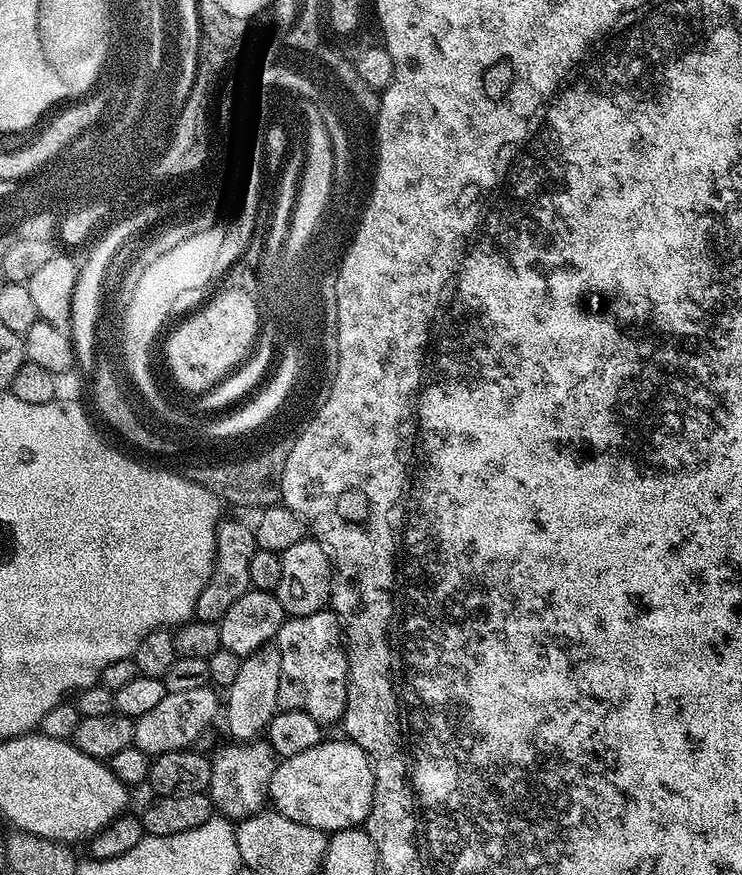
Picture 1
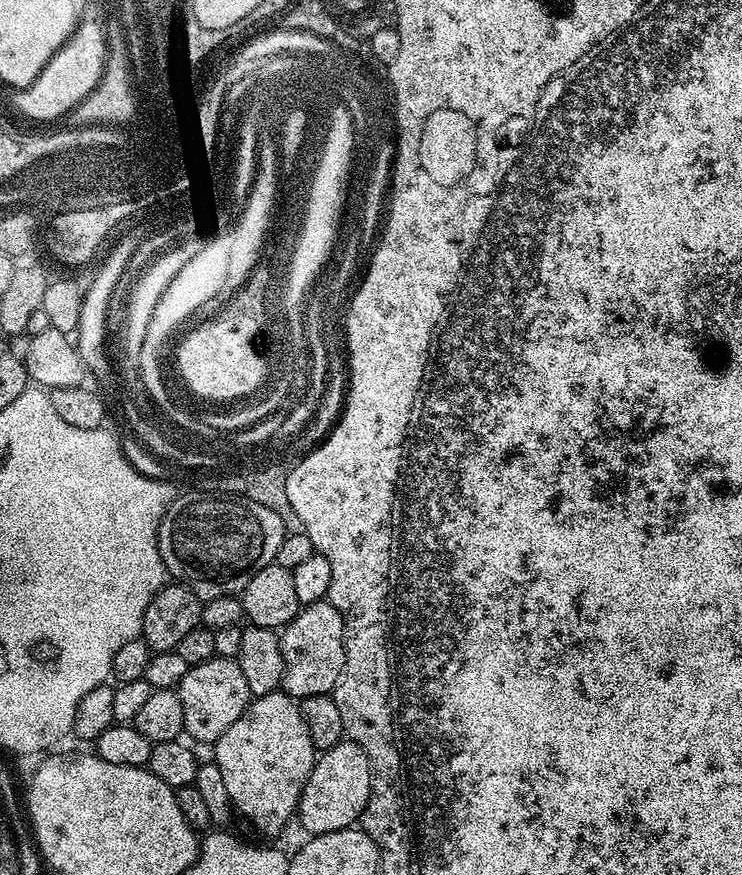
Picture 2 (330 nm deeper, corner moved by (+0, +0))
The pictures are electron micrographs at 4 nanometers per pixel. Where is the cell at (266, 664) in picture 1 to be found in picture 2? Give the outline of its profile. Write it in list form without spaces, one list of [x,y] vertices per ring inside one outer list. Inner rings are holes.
[[[283,690],[255,697],[242,718],[238,718],[238,722],[234,722],[234,726],[230,726],[230,730],[226,730],[226,734],[216,741],[214,751],[214,763],[222,774],[222,782],[226,782],[226,794],[231,807],[252,820],[253,826],[262,835],[278,835],[287,826],[288,819],[296,816],[304,783],[306,778],[310,778],[310,770],[316,765],[318,755],[310,738],[310,730],[306,730],[306,718],[302,718],[299,703]]]

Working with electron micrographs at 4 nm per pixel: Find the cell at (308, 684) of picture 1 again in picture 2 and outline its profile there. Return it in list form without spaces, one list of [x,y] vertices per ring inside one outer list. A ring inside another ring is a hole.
[[[327,599],[303,605],[300,613],[280,632],[280,645],[284,663],[283,691],[293,698],[331,693],[344,665],[344,619],[334,605]]]

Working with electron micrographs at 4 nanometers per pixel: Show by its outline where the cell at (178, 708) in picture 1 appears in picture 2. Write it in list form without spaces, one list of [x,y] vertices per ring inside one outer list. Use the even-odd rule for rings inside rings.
[[[211,656],[206,662],[191,665],[182,678],[178,689],[182,698],[182,722],[185,733],[193,736],[200,744],[215,745],[217,740],[242,718],[253,699],[250,686],[246,686],[246,677],[242,675],[240,665],[227,656]]]

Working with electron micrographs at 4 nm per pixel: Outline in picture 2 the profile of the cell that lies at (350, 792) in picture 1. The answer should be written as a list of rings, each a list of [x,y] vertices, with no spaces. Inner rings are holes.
[[[345,738],[333,748],[325,748],[317,755],[316,765],[310,770],[310,778],[306,778],[304,783],[296,816],[301,826],[312,836],[351,828],[364,813],[371,789],[372,771],[362,746]]]

